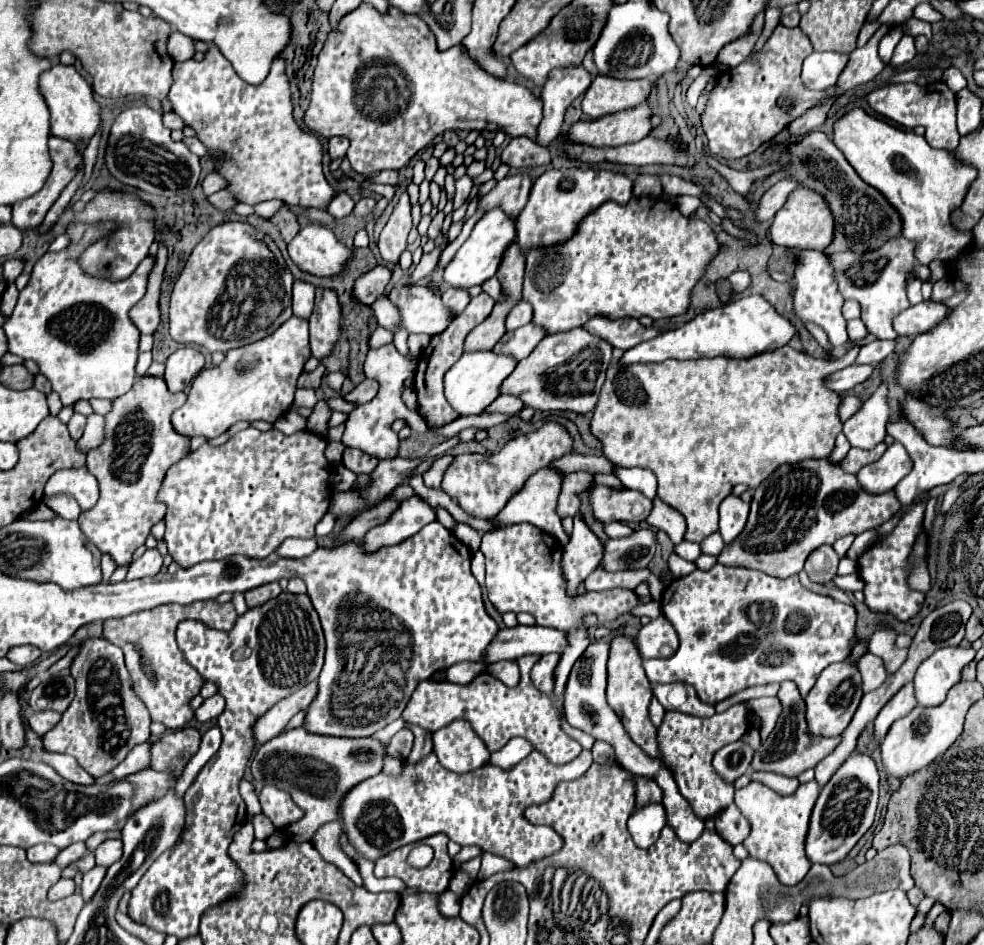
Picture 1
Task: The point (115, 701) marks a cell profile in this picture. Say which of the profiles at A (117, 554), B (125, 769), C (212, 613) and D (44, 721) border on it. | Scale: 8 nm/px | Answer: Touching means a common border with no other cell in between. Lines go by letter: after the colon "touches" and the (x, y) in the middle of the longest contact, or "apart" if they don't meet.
A: apart
B: touches (128, 752)
C: touches (129, 675)
D: touches (54, 726)

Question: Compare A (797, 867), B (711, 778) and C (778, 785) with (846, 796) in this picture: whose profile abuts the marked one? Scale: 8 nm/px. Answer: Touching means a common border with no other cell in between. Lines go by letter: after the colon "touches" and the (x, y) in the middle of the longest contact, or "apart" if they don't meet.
A: touches (807, 829)
B: apart
C: apart

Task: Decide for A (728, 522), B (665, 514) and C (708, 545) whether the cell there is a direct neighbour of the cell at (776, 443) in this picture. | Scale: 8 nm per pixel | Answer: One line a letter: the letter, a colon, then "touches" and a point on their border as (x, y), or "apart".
A: touches (718, 510)
B: touches (678, 511)
C: touches (709, 535)

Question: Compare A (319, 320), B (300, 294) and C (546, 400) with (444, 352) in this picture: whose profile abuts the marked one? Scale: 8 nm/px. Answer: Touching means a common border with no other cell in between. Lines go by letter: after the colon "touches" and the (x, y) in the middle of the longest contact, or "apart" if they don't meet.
A: apart
B: apart
C: apart

